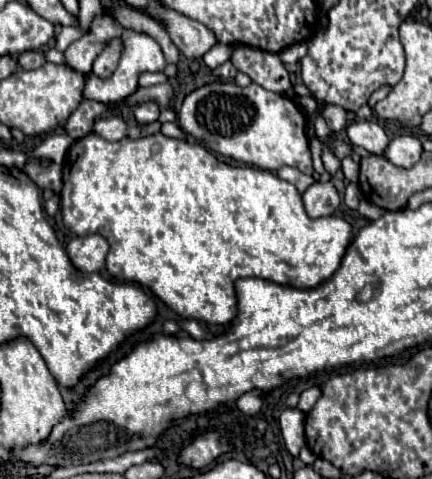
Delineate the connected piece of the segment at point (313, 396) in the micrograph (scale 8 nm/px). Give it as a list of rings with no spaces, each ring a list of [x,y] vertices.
[[[312,386],[312,388],[304,390],[304,392],[302,392],[302,396],[300,396],[298,410],[300,410],[300,412],[304,412],[304,414],[308,414],[308,412],[312,410],[312,406],[316,404],[318,396],[320,396],[320,388],[318,388],[318,386]]]

